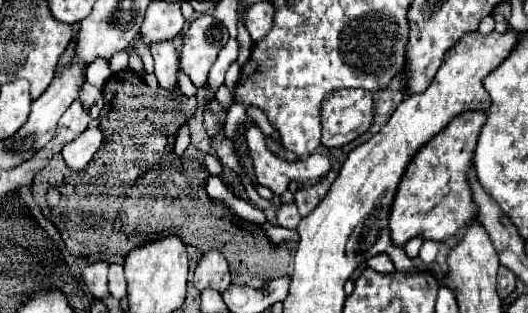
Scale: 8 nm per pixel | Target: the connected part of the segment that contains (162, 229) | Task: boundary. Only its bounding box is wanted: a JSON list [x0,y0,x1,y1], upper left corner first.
[33,70,289,286]

